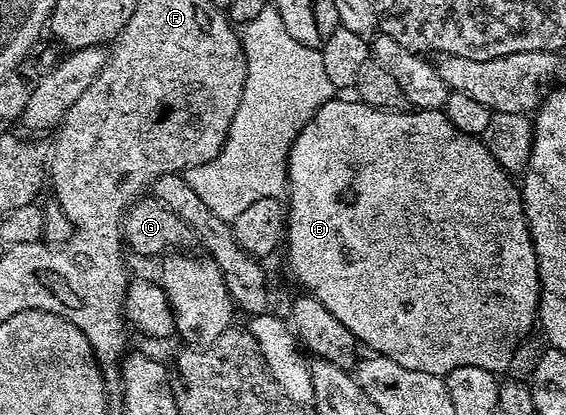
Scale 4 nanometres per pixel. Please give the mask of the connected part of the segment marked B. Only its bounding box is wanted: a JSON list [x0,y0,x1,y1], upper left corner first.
[284,97,542,377]

